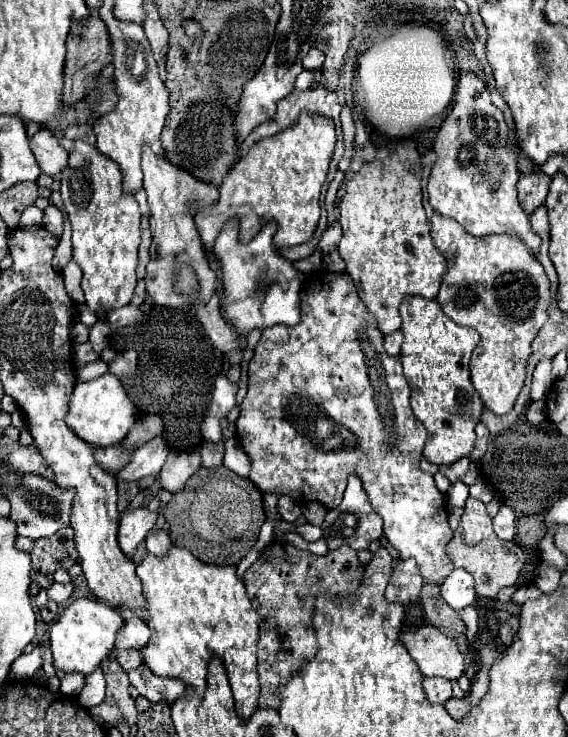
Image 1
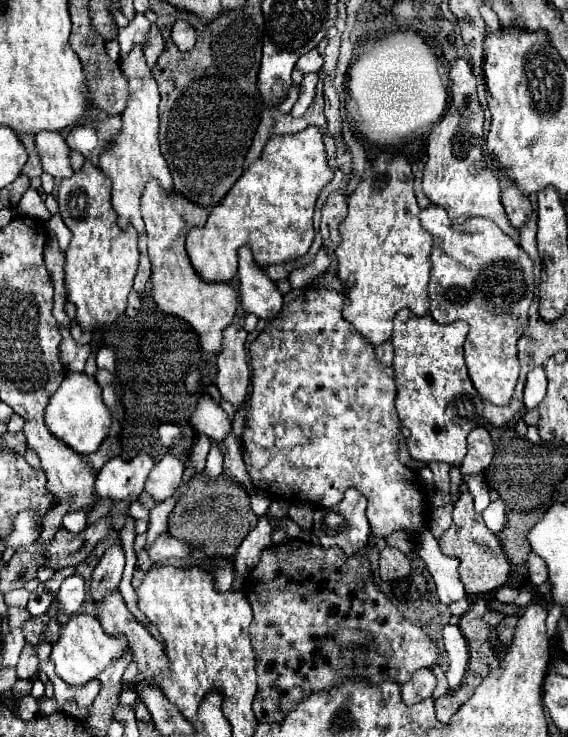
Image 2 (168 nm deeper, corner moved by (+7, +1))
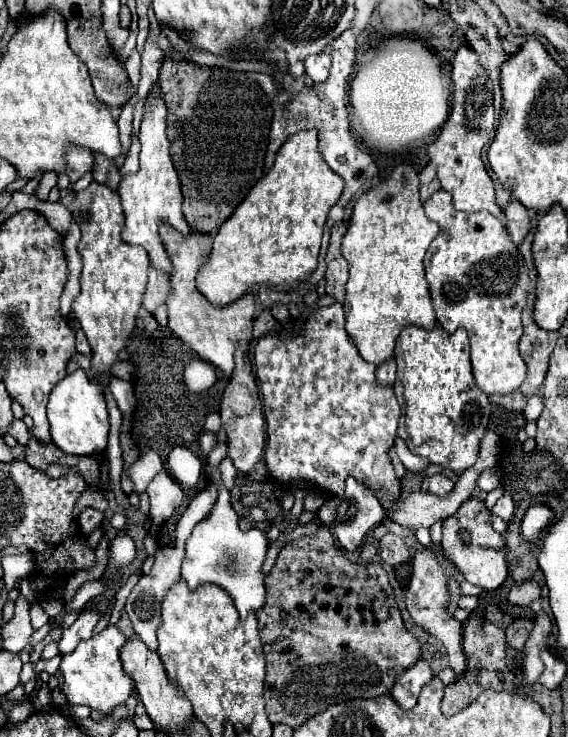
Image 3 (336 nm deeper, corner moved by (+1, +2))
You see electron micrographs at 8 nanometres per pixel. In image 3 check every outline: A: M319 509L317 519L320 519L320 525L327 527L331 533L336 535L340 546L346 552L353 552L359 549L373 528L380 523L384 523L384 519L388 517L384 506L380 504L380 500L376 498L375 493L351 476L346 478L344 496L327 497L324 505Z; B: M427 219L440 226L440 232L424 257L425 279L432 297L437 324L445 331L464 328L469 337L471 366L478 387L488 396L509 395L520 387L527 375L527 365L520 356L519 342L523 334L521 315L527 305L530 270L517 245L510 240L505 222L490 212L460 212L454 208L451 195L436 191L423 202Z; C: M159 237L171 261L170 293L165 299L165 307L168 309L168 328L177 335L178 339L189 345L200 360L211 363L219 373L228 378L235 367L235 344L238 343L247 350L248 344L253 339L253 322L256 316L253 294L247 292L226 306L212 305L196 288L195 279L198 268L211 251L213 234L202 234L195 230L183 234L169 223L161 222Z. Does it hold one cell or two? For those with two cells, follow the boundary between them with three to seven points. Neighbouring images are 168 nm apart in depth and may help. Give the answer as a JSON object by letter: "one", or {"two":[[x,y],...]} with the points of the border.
{"A":"one","B":"one","C":"one"}

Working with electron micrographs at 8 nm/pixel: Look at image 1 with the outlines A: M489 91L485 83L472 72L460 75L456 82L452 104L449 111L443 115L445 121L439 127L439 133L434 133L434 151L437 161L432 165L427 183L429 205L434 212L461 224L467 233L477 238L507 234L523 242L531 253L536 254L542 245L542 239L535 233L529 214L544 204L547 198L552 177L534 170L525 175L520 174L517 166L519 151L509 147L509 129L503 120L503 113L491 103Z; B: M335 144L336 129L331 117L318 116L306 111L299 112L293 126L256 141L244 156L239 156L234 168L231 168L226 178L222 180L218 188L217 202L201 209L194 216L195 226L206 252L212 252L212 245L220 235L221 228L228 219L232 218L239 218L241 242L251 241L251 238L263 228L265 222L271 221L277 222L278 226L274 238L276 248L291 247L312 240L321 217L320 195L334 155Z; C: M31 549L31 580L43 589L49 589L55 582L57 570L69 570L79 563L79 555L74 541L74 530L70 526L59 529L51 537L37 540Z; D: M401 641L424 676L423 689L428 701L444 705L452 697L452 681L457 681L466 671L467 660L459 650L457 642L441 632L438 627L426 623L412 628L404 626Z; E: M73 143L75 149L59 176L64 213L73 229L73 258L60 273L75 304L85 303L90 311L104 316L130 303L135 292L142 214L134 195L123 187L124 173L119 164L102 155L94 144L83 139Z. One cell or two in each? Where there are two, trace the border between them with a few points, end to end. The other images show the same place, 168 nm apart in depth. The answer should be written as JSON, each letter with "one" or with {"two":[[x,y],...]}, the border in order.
{"A":{"two":[[520,174],[516,182],[517,199],[520,206],[528,214]]},"B":"one","C":"one","D":{"two":[[424,678],[428,676],[443,676],[451,681]]},"E":{"two":[[71,260],[81,270],[80,287],[83,290],[84,302]]}}

